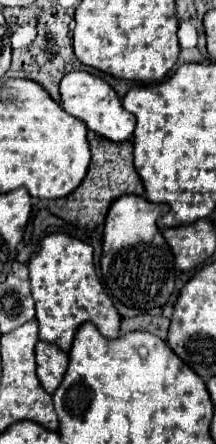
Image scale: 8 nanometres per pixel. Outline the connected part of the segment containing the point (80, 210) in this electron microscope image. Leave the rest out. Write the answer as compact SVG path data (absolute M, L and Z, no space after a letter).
M95 132L87 134L89 146L91 146L91 166L81 182L81 186L65 198L59 200L41 200L39 204L47 210L51 210L55 216L63 218L69 224L75 224L79 228L95 228L105 222L105 214L113 200L117 200L121 194L145 194L145 188L139 180L139 174L133 166L133 144L127 140L123 144L115 144L111 140L105 140L97 136Z

